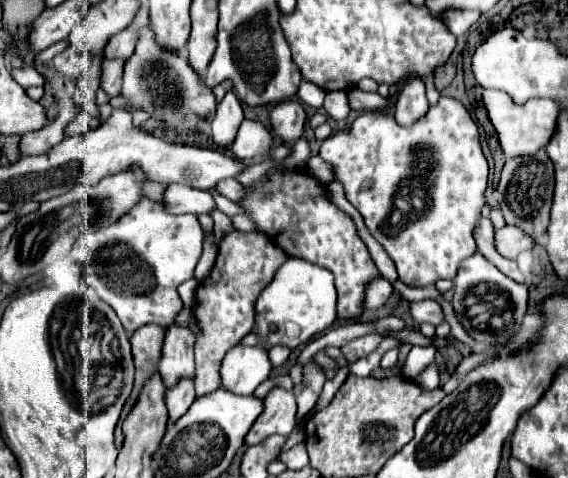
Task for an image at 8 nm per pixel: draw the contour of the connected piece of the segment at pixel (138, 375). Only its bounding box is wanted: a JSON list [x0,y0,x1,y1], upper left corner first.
[123,325,163,417]

